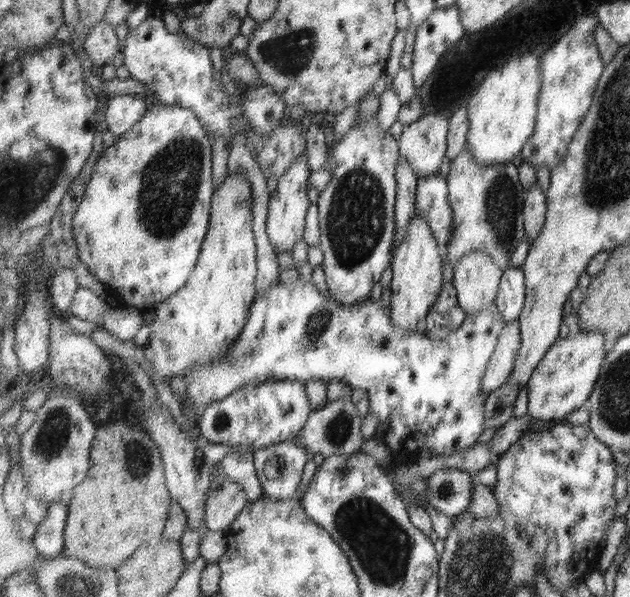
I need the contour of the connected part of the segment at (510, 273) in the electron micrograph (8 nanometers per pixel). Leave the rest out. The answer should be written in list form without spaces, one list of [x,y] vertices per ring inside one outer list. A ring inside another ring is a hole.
[[[509,266],[504,271],[496,304],[506,322],[515,321],[521,315],[526,302],[526,276],[520,267]]]

